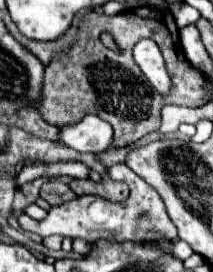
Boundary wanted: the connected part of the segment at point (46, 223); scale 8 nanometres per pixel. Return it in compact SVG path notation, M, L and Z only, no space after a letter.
M118 163L108 169L111 179L122 179L124 183L130 186L130 198L126 198L124 202L110 202L104 200L100 196L78 196L70 202L64 202L60 206L50 208L48 216L44 220L32 220L26 214L18 216L18 222L22 226L22 230L26 232L34 232L42 238L46 236L66 236L66 238L82 238L86 242L94 242L98 238L106 238L106 240L152 240L154 236L164 236L170 240L178 238L176 226L172 224L172 220L168 218L164 204L160 200L160 194L156 194L156 190L152 190L152 186L148 186L144 180L138 178L138 174L132 174L132 170L125 163Z

